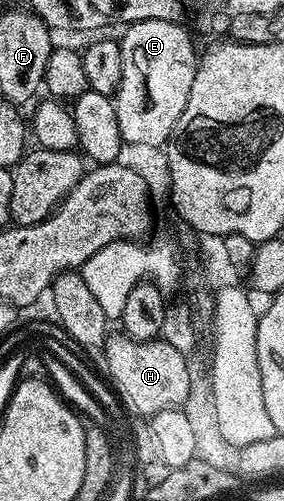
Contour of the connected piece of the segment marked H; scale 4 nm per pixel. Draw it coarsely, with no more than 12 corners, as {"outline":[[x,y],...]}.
{"outline":[[117,331],[103,356],[116,400],[142,419],[186,404],[186,354]]}

